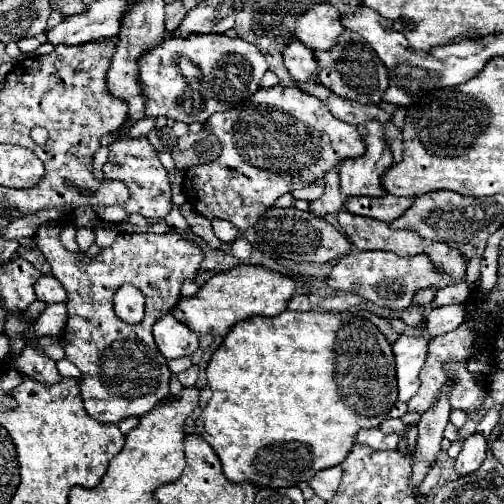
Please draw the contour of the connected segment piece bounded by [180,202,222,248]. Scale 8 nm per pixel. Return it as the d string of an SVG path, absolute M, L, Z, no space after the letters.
M188 202L180 206L180 210L189 224L191 231L198 236L198 238L202 238L210 248L220 248L222 242L216 238L211 220L194 210L194 207L191 204L188 204Z

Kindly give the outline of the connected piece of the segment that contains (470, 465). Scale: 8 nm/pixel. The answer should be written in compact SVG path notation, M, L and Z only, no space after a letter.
M472 434L472 436L466 438L462 452L456 456L454 470L456 470L458 476L472 474L482 466L484 458L486 458L486 442L478 434Z

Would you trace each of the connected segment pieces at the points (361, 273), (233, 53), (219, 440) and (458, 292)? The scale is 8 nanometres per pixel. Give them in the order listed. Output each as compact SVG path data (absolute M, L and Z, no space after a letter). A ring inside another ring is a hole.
M362 251L352 252L344 256L330 272L328 286L332 290L344 290L354 292L362 296L364 300L374 302L376 306L384 306L394 312L402 312L412 304L412 298L418 290L438 286L442 280L442 274L436 270L432 260L426 254L402 258L388 251Z
M202 34L196 38L166 38L156 50L150 50L150 54L144 54L140 58L140 80L146 94L146 116L166 116L172 120L182 120L186 124L192 122L206 122L216 112L232 110L234 106L248 100L258 88L260 78L268 70L266 58L256 50L256 46L248 44L242 38L228 38L226 34ZM180 58L188 58L200 68L200 78L186 78L178 66Z
M292 312L264 318L252 316L232 326L208 368L212 398L196 420L200 434L218 454L230 482L286 488L308 482L318 470L340 464L360 428L378 428L396 404L396 362L386 336L354 312Z
M458 282L446 288L440 288L436 298L434 298L434 306L448 306L448 304L462 304L472 296L472 286L468 282Z

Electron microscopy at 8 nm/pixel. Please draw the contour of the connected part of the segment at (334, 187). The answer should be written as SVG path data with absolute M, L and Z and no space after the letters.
M330 170L324 178L326 178L324 194L318 200L310 202L310 212L318 214L320 218L326 214L338 214L342 210L342 196L338 190L338 172Z

